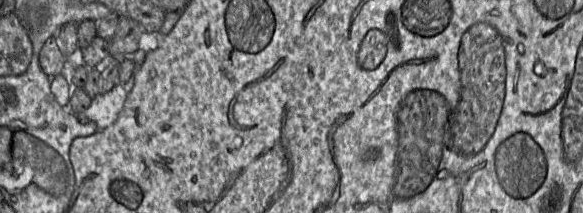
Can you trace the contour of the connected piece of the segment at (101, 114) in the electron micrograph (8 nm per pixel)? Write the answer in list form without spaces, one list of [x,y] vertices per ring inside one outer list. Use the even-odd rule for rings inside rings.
[[[134,76],[126,84],[118,84],[111,91],[92,99],[90,107],[84,112],[99,130],[111,126],[122,112],[126,98],[134,86]]]

